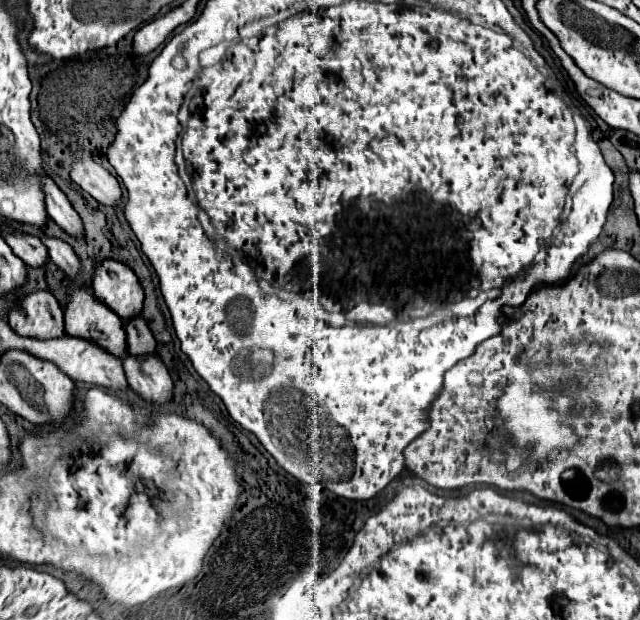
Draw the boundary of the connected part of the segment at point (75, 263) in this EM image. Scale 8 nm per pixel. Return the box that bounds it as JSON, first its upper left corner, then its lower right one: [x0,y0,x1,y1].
[43,237,81,277]

